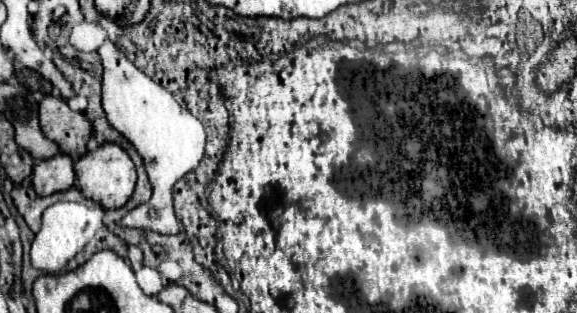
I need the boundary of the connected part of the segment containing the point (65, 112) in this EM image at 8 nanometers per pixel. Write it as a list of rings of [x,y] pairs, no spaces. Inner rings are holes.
[[[46,96],[40,102],[40,128],[44,136],[54,140],[60,150],[74,160],[84,156],[92,136],[92,124],[82,112],[70,110],[64,98]]]

